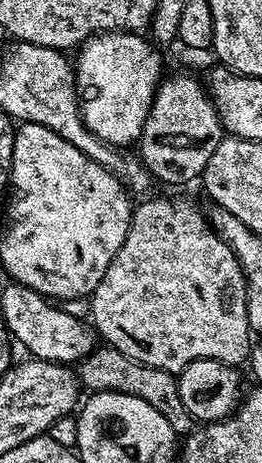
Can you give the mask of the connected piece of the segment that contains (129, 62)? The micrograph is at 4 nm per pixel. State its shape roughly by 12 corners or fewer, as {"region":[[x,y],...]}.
{"region":[[137,32],[95,34],[75,58],[85,126],[140,139],[163,82]]}

